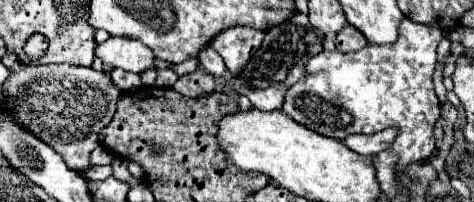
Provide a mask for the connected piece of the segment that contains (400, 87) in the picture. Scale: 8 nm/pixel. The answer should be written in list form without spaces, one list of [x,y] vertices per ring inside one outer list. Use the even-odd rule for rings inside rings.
[[[402,19],[400,23],[400,35],[396,43],[388,45],[366,45],[360,51],[354,53],[340,53],[340,51],[320,51],[318,55],[310,57],[306,63],[306,73],[304,79],[294,83],[284,97],[282,111],[292,117],[296,123],[326,135],[334,139],[346,139],[350,134],[374,134],[386,127],[398,127],[400,133],[396,141],[392,143],[392,151],[400,155],[396,173],[404,171],[406,165],[414,161],[426,161],[434,147],[434,123],[440,119],[440,103],[434,93],[434,83],[432,83],[432,73],[436,67],[436,47],[442,41],[442,29],[430,27],[430,25],[420,25],[408,19]]]

